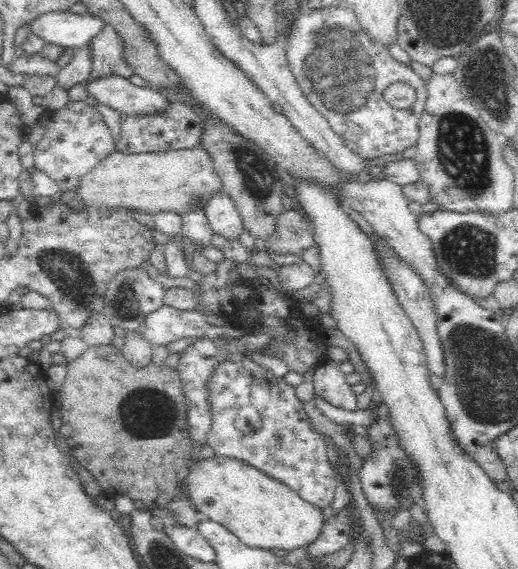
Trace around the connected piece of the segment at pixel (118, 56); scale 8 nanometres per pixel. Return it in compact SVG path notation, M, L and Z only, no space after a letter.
M102 22L97 34L87 44L90 52L91 72L89 79L108 74L133 76L135 71L129 65L125 50L127 45L121 41L121 35L111 23Z

